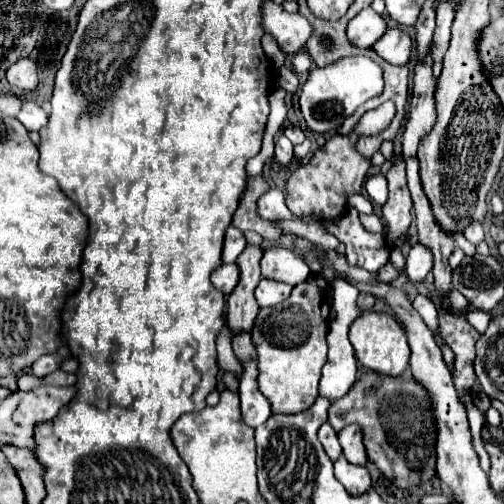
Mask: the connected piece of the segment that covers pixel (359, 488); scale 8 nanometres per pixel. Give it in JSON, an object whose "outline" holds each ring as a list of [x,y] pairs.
{"outline":[[[340,456],[334,462],[334,474],[344,484],[344,488],[348,490],[350,496],[360,496],[366,490],[370,490],[370,474],[368,474],[368,470],[364,466],[354,466],[354,464],[346,462],[344,456]]]}

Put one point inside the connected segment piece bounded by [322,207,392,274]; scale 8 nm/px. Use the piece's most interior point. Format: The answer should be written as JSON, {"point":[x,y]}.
{"point":[370,251]}

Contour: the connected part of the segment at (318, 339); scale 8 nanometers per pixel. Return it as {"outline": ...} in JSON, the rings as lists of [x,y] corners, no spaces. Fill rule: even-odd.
{"outline":[[[312,274],[306,282],[294,286],[290,298],[286,298],[278,306],[260,310],[252,328],[252,340],[258,350],[258,386],[262,394],[268,398],[272,412],[298,414],[308,410],[318,398],[320,372],[322,366],[326,364],[326,350],[328,350],[326,332],[328,332],[330,310],[332,310],[332,288],[322,274]]]}

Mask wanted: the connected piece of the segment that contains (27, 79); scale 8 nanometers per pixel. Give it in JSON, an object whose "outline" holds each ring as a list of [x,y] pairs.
{"outline":[[[20,58],[16,64],[12,64],[6,72],[10,86],[22,88],[22,90],[36,90],[38,86],[38,72],[36,62],[30,58]]]}

